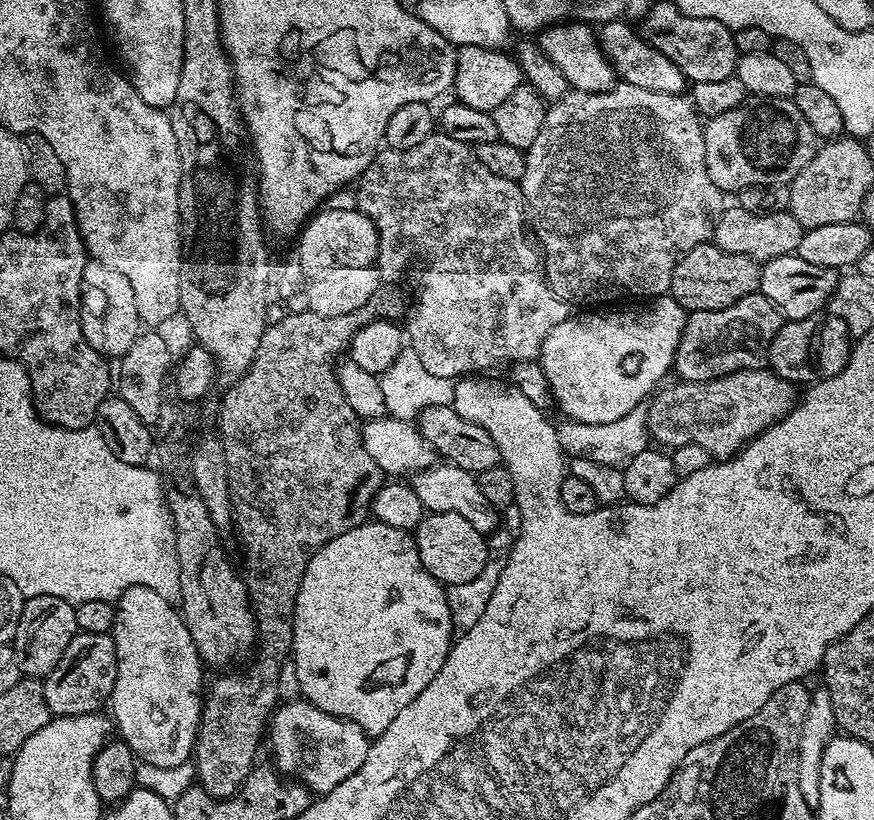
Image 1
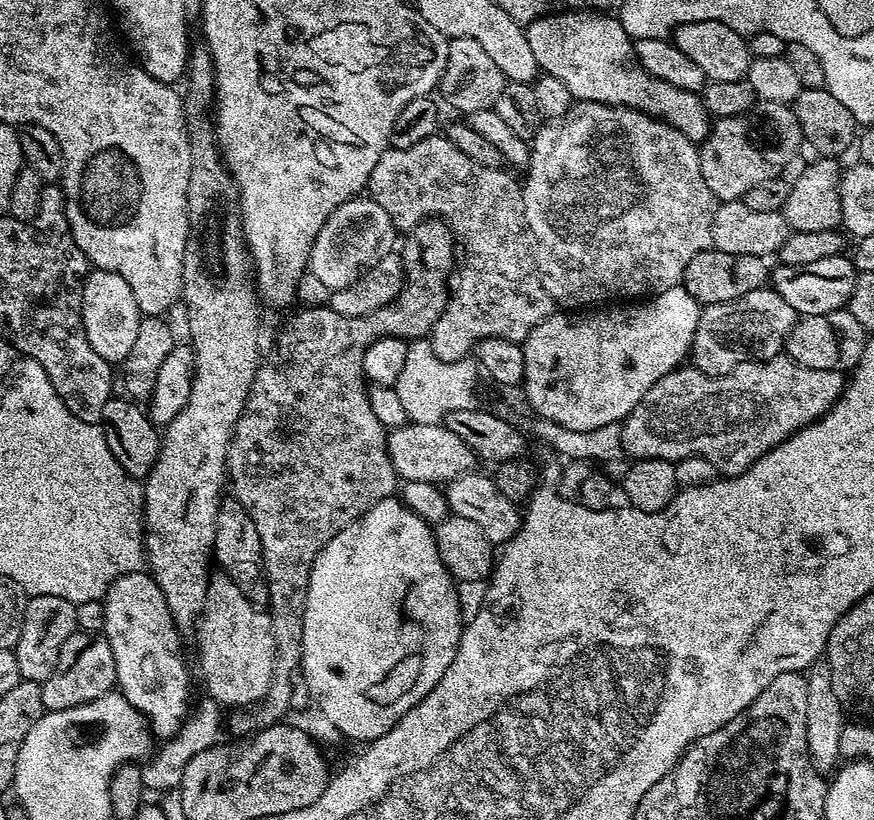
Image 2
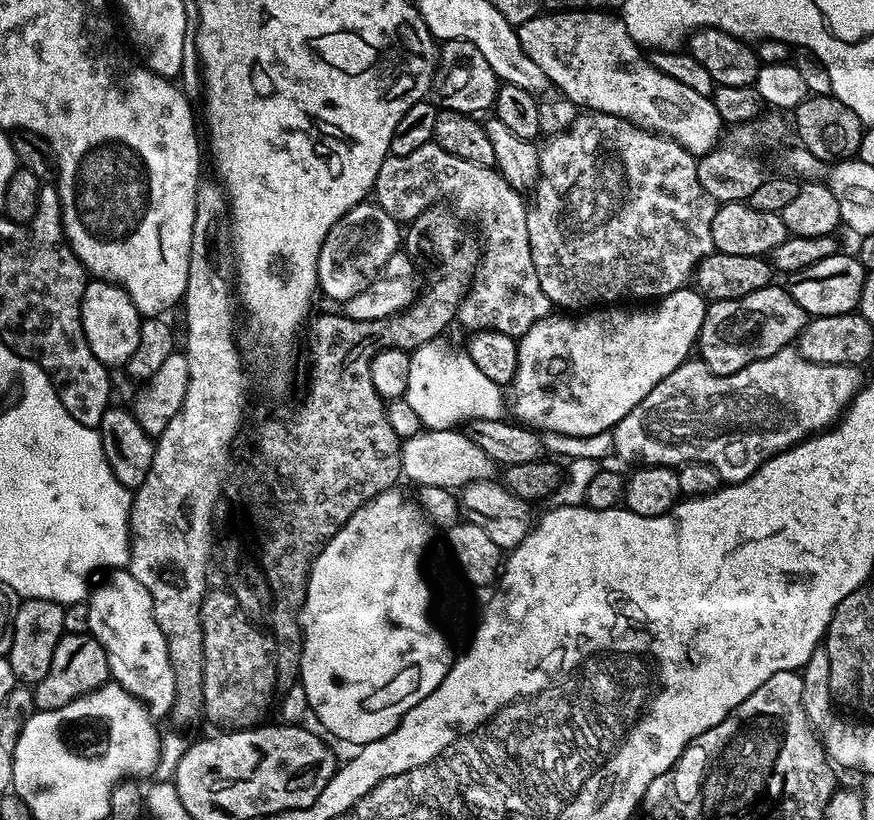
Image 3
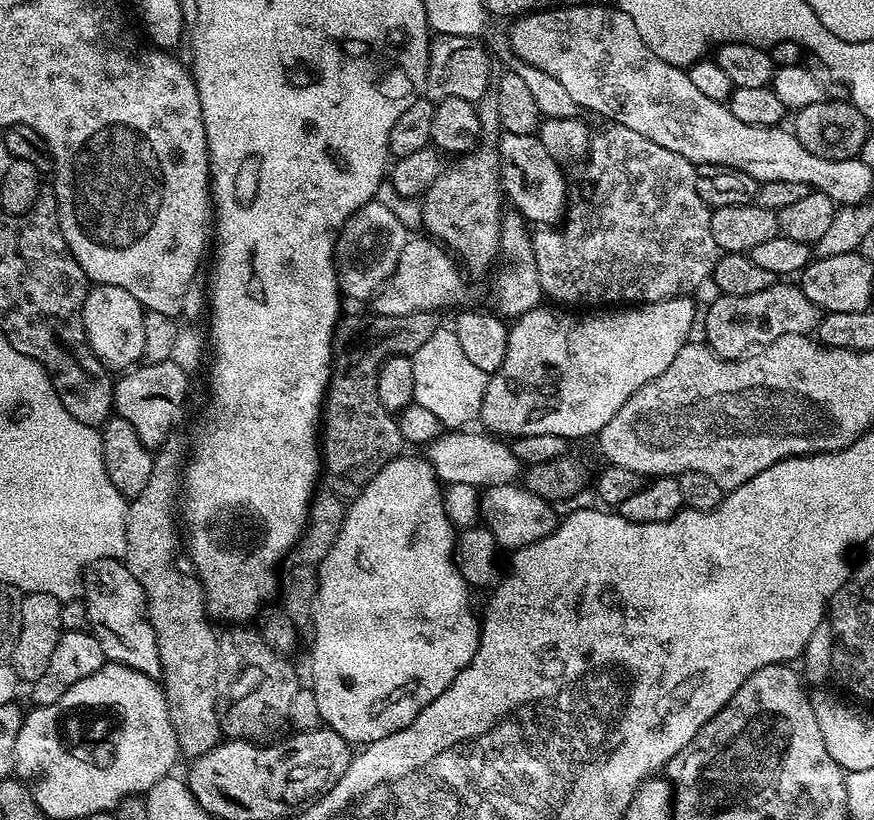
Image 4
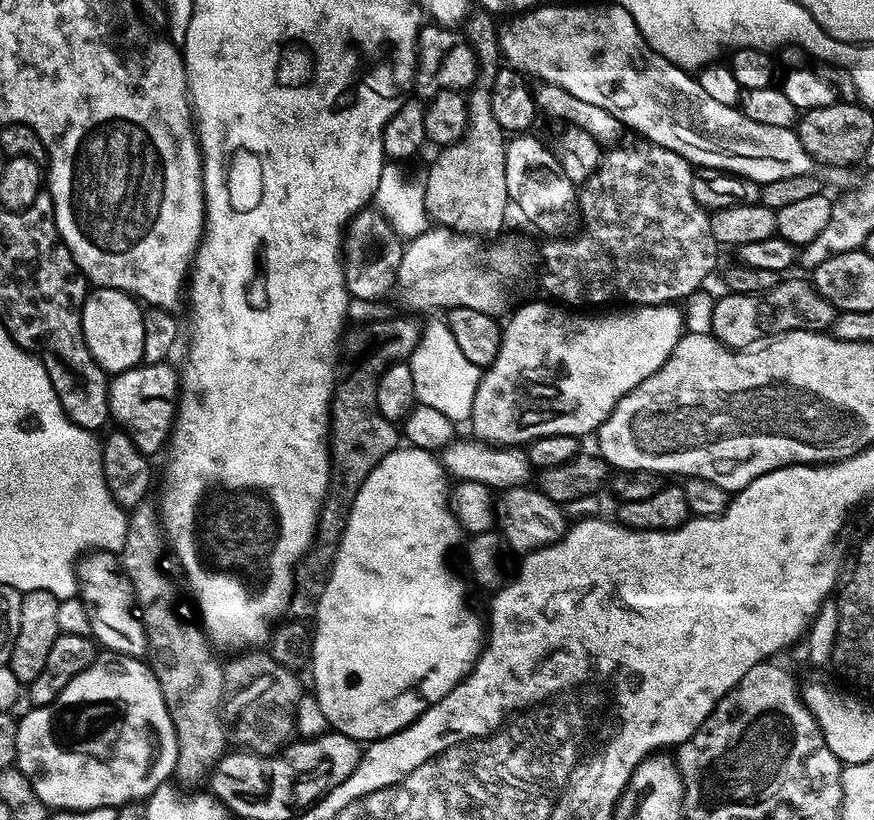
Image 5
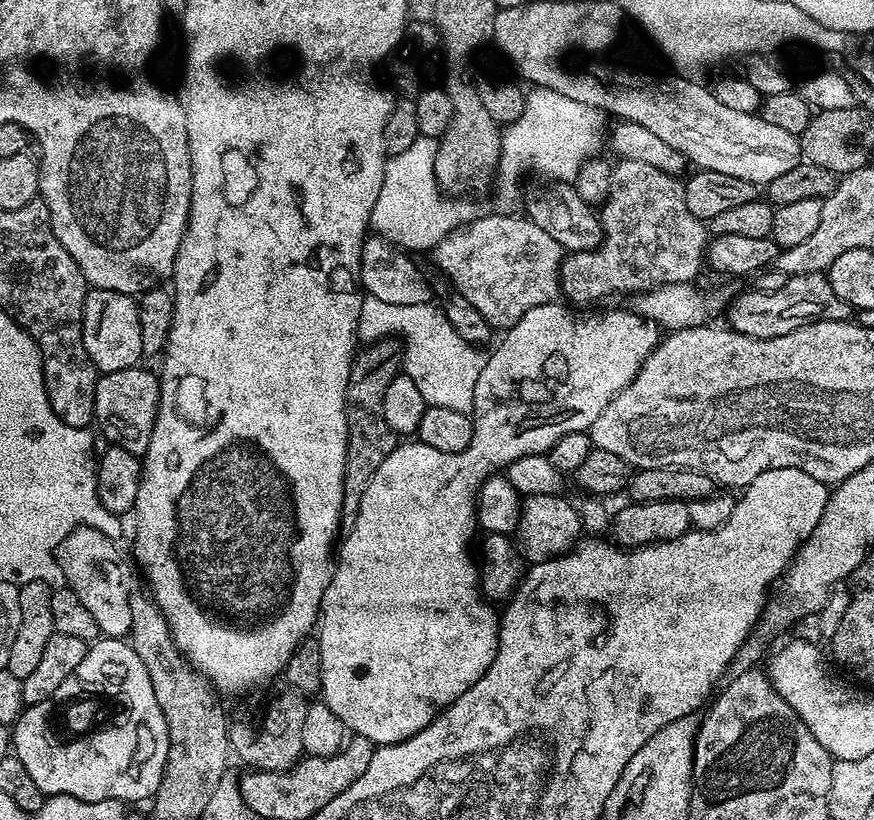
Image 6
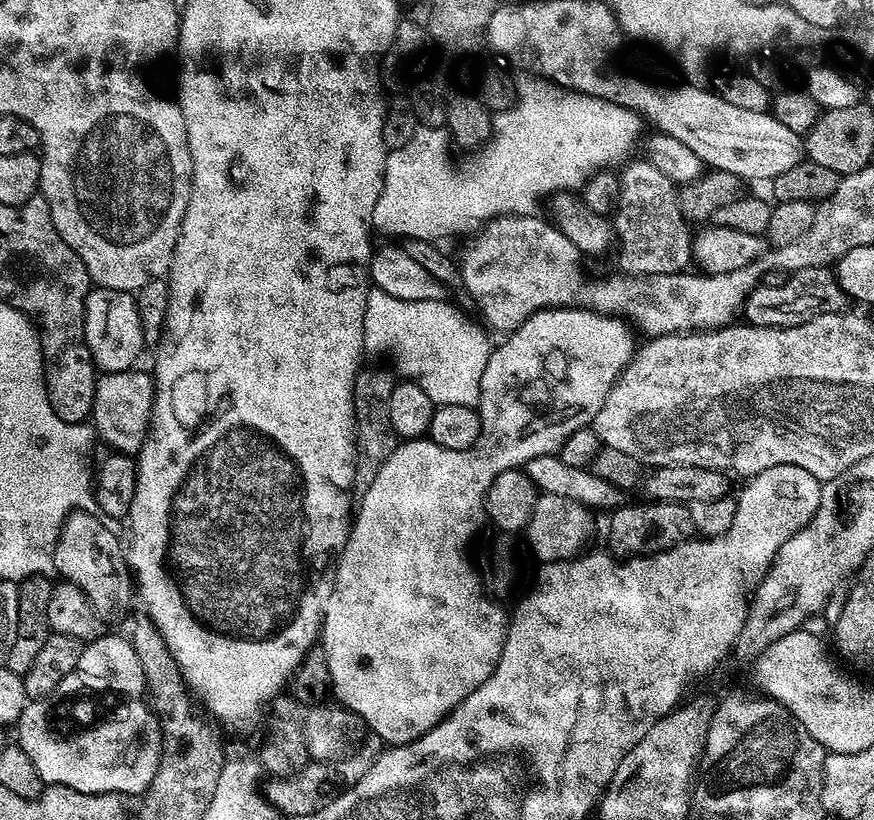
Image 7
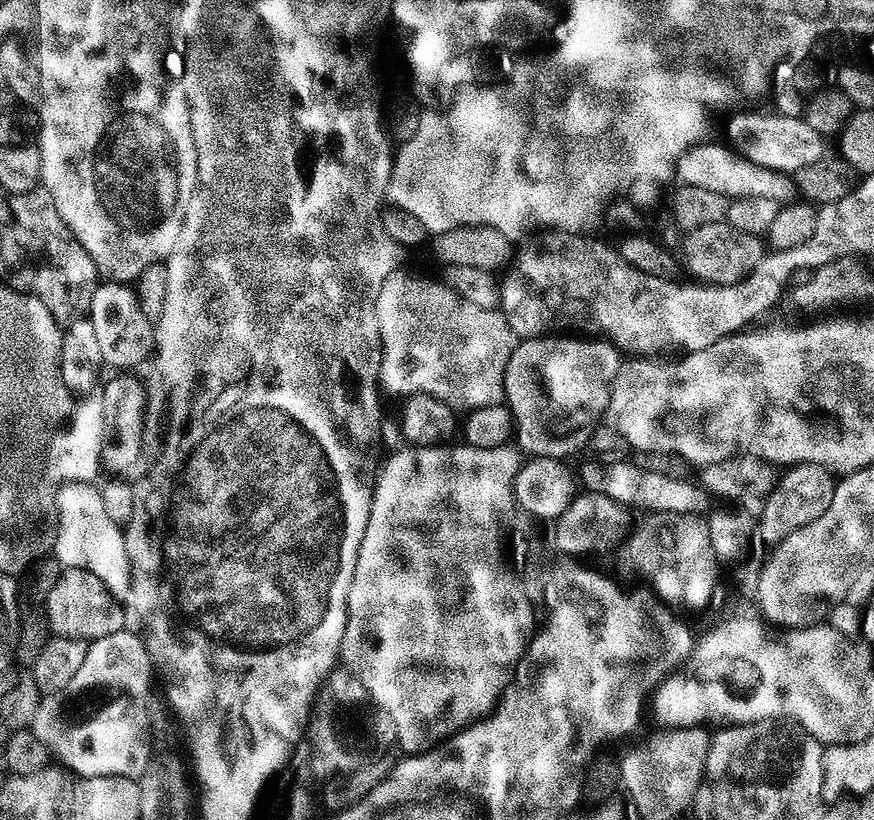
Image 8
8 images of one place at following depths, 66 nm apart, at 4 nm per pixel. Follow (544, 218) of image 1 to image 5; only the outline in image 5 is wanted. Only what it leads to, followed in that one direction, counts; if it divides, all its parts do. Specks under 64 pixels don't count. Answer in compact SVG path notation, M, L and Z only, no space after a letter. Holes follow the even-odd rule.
M620 147L603 153L595 175L579 189L582 231L571 238L549 239L544 252L542 248L540 280L552 295L549 297L561 305L608 306L611 300L620 300L616 302L628 306L681 302L687 296L694 295L716 268L718 245L714 234L710 234L709 213L692 193L693 165L665 148Z

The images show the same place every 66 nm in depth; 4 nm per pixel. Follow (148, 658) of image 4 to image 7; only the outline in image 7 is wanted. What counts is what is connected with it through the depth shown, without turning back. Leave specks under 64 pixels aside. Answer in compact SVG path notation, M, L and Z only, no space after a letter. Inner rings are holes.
M77 510L65 520L52 566L61 581L82 589L93 610L105 621L112 622L131 606L132 600L134 604L134 577L126 563L121 541L120 544L116 541L115 534L99 515L92 514L88 510Z

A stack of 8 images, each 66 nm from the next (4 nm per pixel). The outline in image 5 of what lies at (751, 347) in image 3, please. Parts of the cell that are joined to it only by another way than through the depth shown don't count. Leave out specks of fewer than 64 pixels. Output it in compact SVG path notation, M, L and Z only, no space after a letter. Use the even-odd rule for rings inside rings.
M781 279L776 288L762 296L747 296L728 292L712 308L711 335L722 341L727 348L747 349L773 334L793 332L805 328L811 332L831 329L838 315L837 308L819 293L812 282Z

